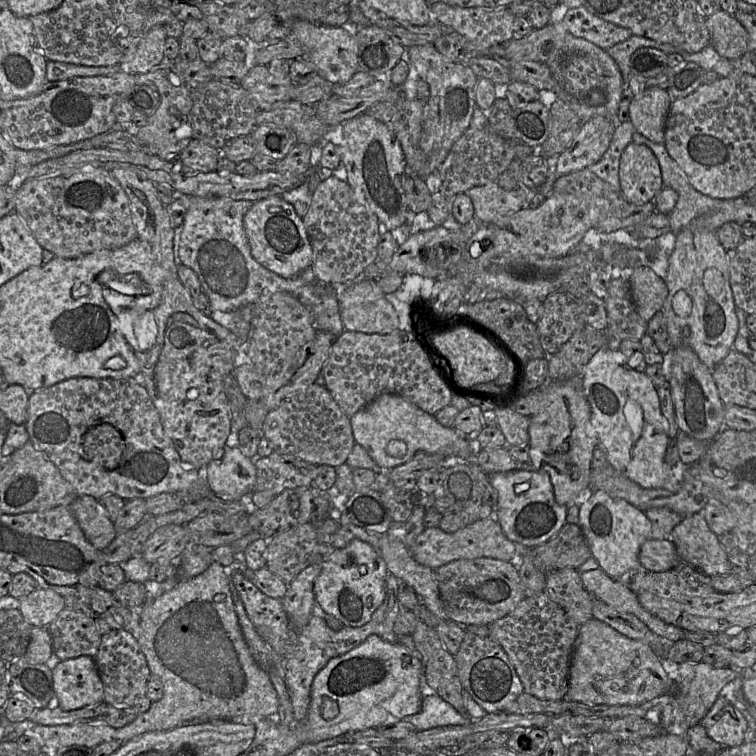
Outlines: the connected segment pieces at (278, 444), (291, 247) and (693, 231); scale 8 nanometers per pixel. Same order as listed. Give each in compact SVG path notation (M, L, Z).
M312 383L286 398L268 411L261 435L272 444L274 451L291 455L305 462L338 467L346 462L355 440L348 417L324 386Z
M281 195L254 202L243 221L252 256L263 267L281 277L292 278L312 265L313 250L303 219Z
M697 218L676 235L675 247L669 257L667 276L664 281L668 294L662 311L667 320L672 350L680 346L688 346L710 370L713 370L733 348L739 324L730 285L727 251L719 245L714 231L709 231L704 226L697 226Z

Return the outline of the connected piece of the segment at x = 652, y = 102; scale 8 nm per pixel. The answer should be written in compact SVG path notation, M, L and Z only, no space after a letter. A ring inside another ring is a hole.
M646 87L639 94L632 94L628 108L628 122L634 131L655 144L664 144L665 120L671 104L670 95L655 88Z

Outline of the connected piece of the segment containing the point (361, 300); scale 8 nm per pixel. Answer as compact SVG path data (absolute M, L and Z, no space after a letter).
M356 279L344 285L331 286L336 288L336 298L339 303L340 316L345 330L365 334L389 334L399 328L397 313L375 279Z

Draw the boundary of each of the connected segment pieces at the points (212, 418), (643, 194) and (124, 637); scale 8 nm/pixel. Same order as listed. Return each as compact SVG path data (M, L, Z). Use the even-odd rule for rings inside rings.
M180 279L177 286L171 290L163 288L159 304L150 310L157 326L156 338L154 348L141 348L139 352L138 379L158 411L163 429L181 461L198 469L223 455L231 432L223 380L238 366L242 349L229 329L197 309Z
M630 144L619 163L620 193L636 205L655 200L664 187L656 155L639 144Z
M111 629L102 635L94 661L103 683L104 702L118 708L131 708L146 696L151 671L137 640L129 631Z

